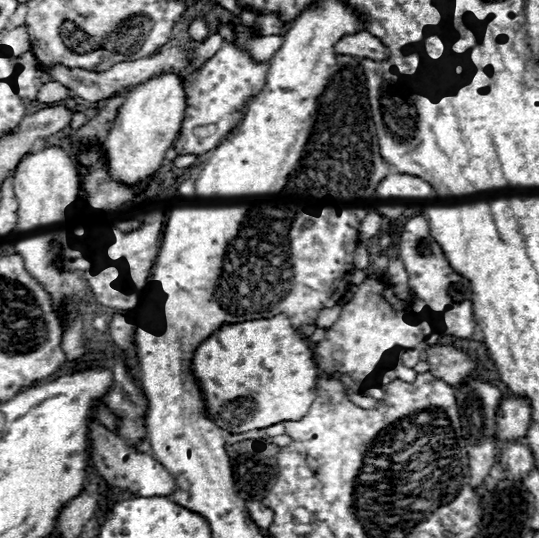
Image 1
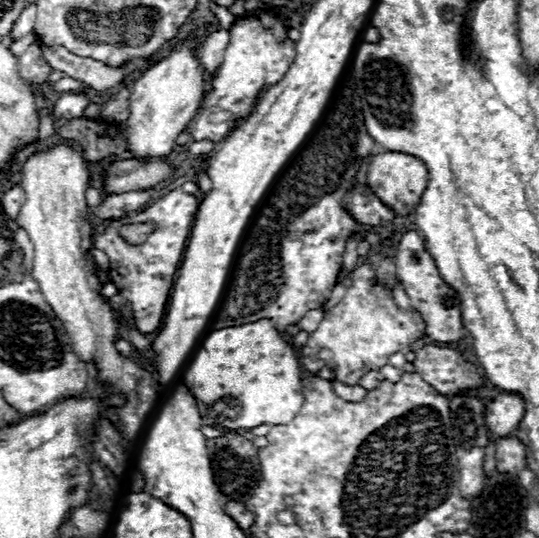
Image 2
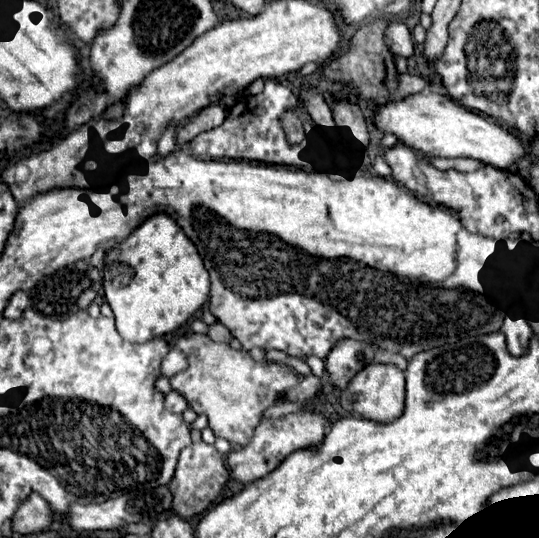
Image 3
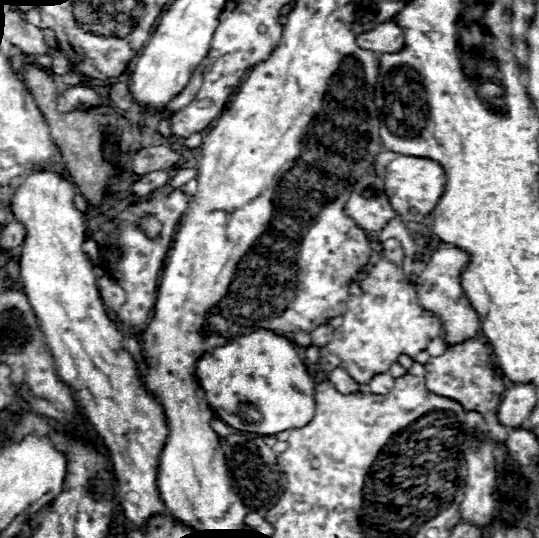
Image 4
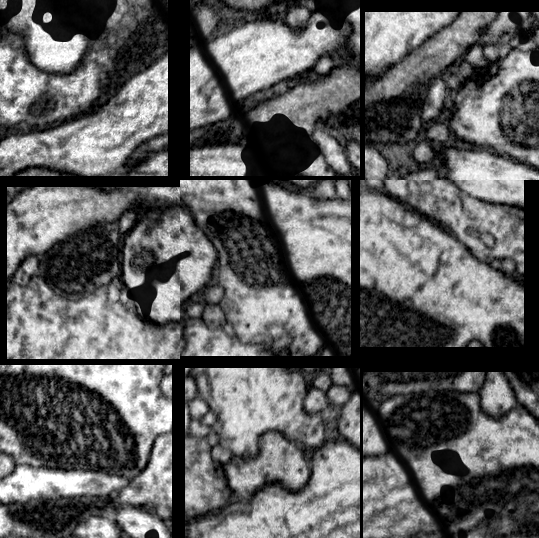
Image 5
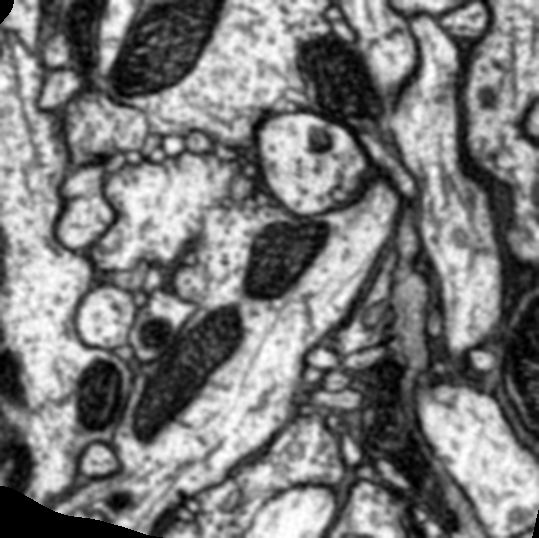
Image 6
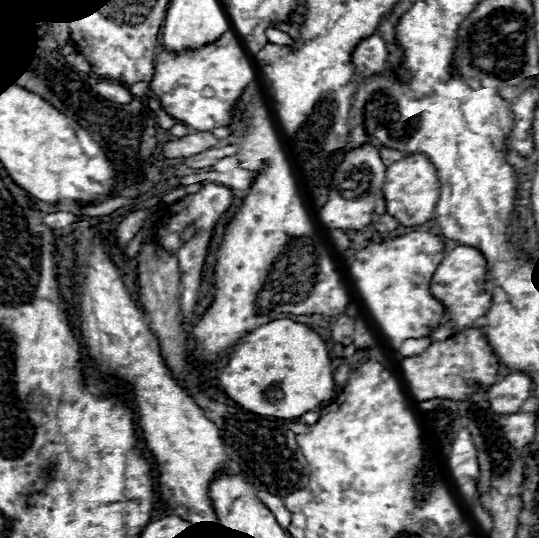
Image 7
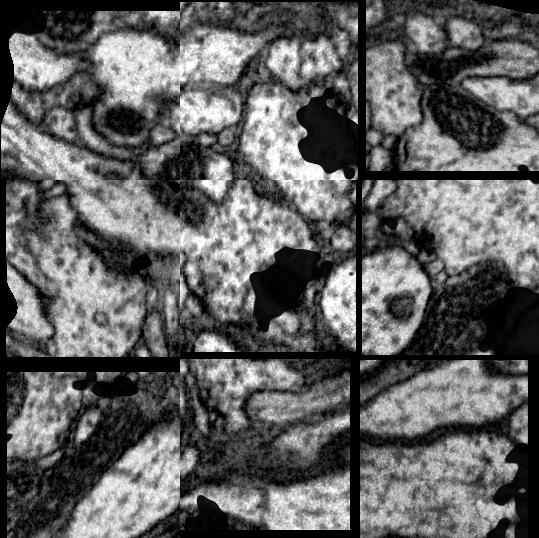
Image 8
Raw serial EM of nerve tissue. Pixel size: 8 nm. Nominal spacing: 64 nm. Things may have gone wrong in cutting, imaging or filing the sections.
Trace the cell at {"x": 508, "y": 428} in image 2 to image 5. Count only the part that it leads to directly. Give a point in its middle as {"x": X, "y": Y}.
{"x": 138, "y": 522}

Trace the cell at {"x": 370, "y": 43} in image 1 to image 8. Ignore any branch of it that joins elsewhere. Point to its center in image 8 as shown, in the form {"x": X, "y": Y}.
{"x": 59, "y": 121}

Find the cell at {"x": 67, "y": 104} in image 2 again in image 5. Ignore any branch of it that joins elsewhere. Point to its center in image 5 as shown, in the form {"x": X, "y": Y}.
{"x": 435, "y": 98}

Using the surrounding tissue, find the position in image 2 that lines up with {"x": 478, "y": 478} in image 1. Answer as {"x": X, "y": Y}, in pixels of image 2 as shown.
{"x": 469, "y": 480}

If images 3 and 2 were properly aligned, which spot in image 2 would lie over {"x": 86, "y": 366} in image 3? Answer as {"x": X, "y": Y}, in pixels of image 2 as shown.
{"x": 318, "y": 460}

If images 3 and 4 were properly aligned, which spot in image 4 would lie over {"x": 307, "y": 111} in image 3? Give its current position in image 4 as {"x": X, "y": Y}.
{"x": 121, "y": 203}

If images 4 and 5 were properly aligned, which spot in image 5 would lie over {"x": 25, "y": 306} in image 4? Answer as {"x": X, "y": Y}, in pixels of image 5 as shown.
{"x": 218, "y": 29}

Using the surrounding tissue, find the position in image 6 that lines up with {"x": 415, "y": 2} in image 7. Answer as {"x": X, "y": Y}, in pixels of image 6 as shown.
{"x": 43, "y": 499}

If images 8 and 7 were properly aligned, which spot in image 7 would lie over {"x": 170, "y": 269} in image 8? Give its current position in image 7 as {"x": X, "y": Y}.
{"x": 270, "y": 147}

